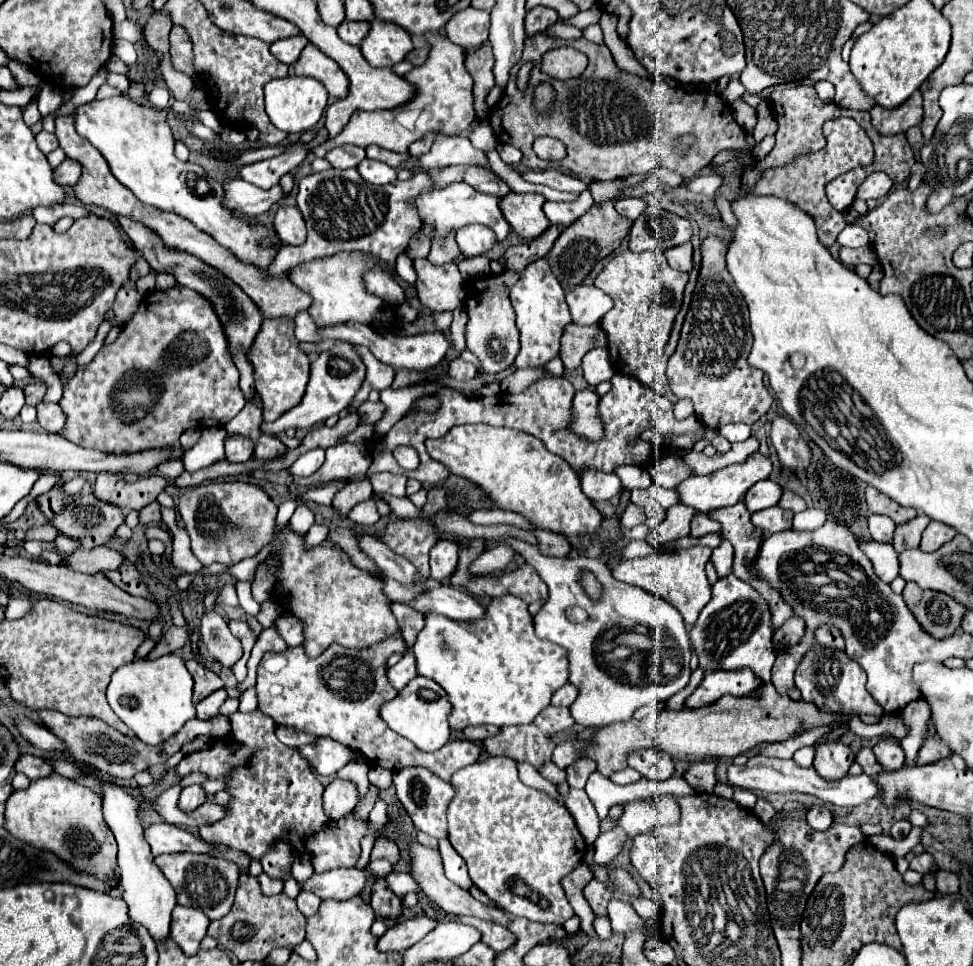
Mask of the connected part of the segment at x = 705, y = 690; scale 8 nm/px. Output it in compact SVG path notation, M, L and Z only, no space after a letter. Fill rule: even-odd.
M716 670L712 674L706 674L702 684L692 692L692 696L686 700L686 706L690 708L702 708L706 704L712 704L720 700L722 696L754 696L762 688L762 680L750 670Z

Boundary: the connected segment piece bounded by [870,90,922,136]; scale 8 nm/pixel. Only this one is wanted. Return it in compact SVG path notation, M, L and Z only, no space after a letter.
M916 90L902 106L898 108L882 108L874 106L870 110L872 126L886 136L894 136L898 132L906 132L910 126L918 126L922 122L922 94Z

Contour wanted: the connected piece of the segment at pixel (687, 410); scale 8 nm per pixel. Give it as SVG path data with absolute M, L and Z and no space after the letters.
M678 400L678 402L674 404L674 416L676 416L678 420L684 420L684 418L688 418L688 416L692 416L692 414L694 414L694 410L692 410L690 402Z

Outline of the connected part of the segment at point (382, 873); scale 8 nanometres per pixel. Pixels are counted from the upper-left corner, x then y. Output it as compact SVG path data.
M380 858L380 860L372 860L370 866L368 866L368 870L370 870L372 878L386 878L392 872L392 864L388 860Z

